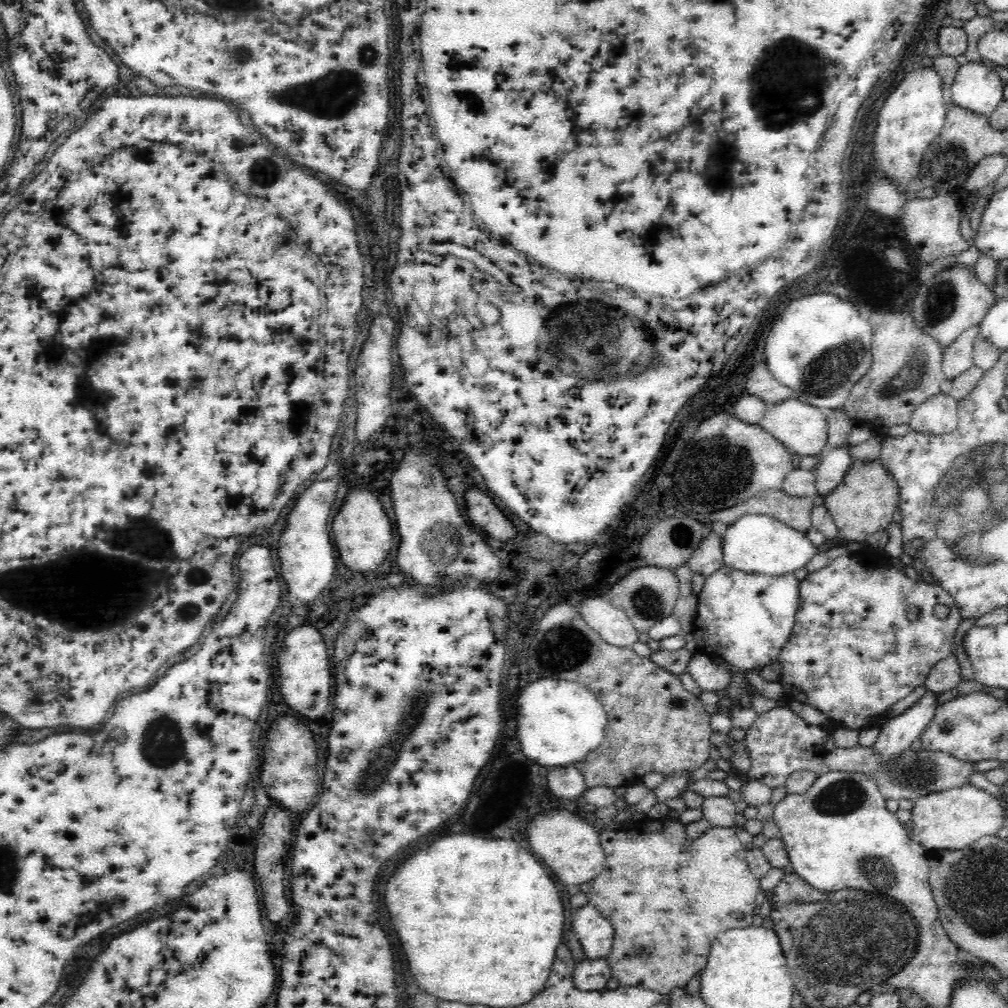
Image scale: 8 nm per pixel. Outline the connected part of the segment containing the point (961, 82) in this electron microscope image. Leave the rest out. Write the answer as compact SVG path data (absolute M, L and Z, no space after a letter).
M980 60L960 66L951 87L954 104L988 116L1004 100L1005 83L994 68Z

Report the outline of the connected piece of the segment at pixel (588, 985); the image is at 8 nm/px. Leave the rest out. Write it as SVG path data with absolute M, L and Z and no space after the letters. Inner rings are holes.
M584 957L576 964L574 986L583 991L601 991L612 978L612 972L606 957L591 959Z

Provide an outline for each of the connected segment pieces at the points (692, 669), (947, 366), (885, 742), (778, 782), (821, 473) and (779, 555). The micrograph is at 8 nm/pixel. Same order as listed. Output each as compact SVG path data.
M695 652L687 664L687 672L703 691L727 689L731 682L728 668L711 655Z
M979 326L967 328L953 343L943 349L942 372L952 380L973 367L973 342L979 334Z
M927 690L925 694L903 714L890 717L880 728L878 740L872 744L872 751L882 755L882 759L897 759L901 752L924 732L926 725L933 719L938 704L938 693Z
M788 706L772 708L758 715L756 722L748 728L743 739L750 755L752 766L747 774L750 779L758 780L772 790L784 785L787 778L796 771L810 770L815 773L828 772L824 757L827 751L824 742L827 732L824 726L807 724Z
M842 446L826 451L818 456L815 473L816 494L826 497L833 492L842 482L846 472L849 472L852 462L850 453Z
M760 514L741 516L729 524L722 537L723 560L725 566L766 576L782 576L805 568L818 553L818 544L810 542L807 531L794 530L782 521Z

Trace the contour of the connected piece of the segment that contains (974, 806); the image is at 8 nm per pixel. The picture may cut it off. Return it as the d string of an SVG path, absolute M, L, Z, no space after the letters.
M972 784L920 796L911 813L912 834L927 850L966 848L983 836L995 835L1004 822L1000 801Z

